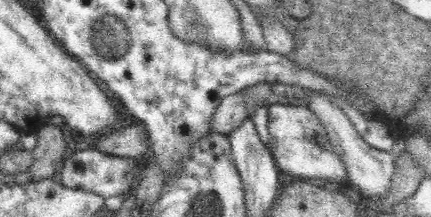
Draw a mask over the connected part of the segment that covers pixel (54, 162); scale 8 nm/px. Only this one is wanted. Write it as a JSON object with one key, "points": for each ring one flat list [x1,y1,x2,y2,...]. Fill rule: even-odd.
{"points":[[55,115,49,117,47,123,35,131,38,144,32,150,34,160,29,170,32,174,32,181,52,179,52,176,60,171,64,162,64,150,67,145,62,132,64,119]]}

